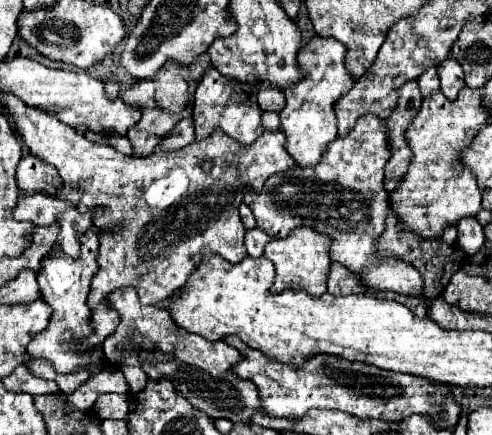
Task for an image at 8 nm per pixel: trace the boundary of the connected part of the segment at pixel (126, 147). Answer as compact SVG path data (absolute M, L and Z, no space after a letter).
M115 133L111 135L111 147L117 149L119 153L123 155L133 155L133 149L131 149L131 141L127 137L115 137Z

